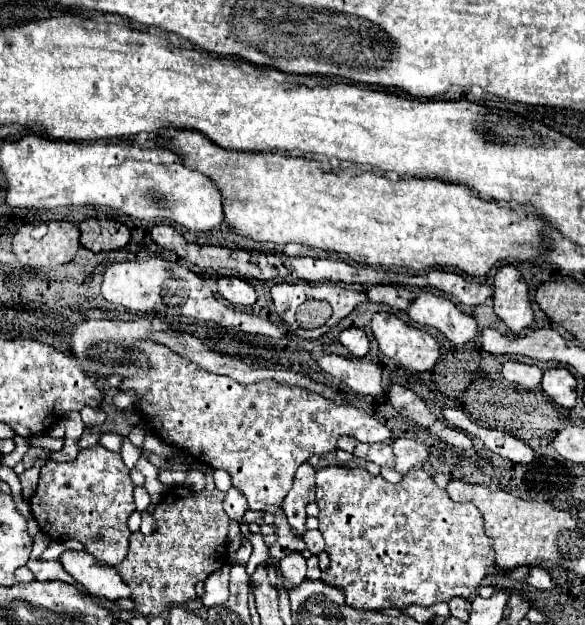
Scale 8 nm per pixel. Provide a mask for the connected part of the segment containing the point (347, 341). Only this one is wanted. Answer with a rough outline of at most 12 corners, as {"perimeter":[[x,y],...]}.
{"perimeter":[[346,328],[340,342],[354,356],[370,350],[370,340],[360,328]]}

